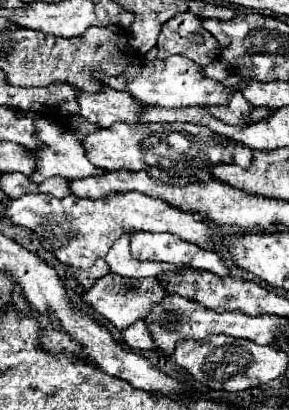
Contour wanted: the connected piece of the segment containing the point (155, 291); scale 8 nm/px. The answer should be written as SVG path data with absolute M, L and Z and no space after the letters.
M108 273L106 277L102 277L100 281L96 281L92 285L92 289L88 289L86 293L82 293L82 299L96 309L106 321L110 321L116 329L126 329L128 325L132 325L138 319L144 319L150 313L150 307L154 303L160 303L162 297L166 297L168 291L164 291L164 287L158 283L156 277L146 277L146 279L126 279L126 277L118 277Z

